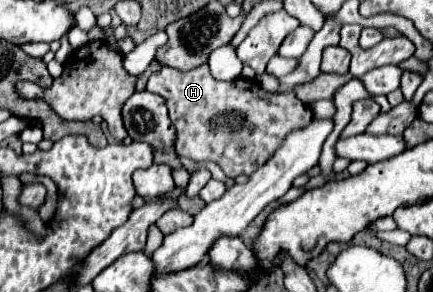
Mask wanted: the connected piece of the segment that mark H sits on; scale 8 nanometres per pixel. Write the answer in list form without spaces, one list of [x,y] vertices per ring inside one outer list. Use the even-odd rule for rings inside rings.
[[[207,64],[189,72],[161,66],[159,72],[149,78],[147,90],[163,96],[167,102],[169,120],[177,130],[177,154],[197,162],[211,160],[229,178],[253,174],[253,170],[263,166],[281,146],[287,132],[313,120],[311,106],[301,102],[295,94],[273,94],[263,90],[257,82],[243,78],[219,82],[211,76]],[[225,114],[231,114],[231,118],[223,118]],[[231,122],[239,122],[239,126],[231,128]]]

